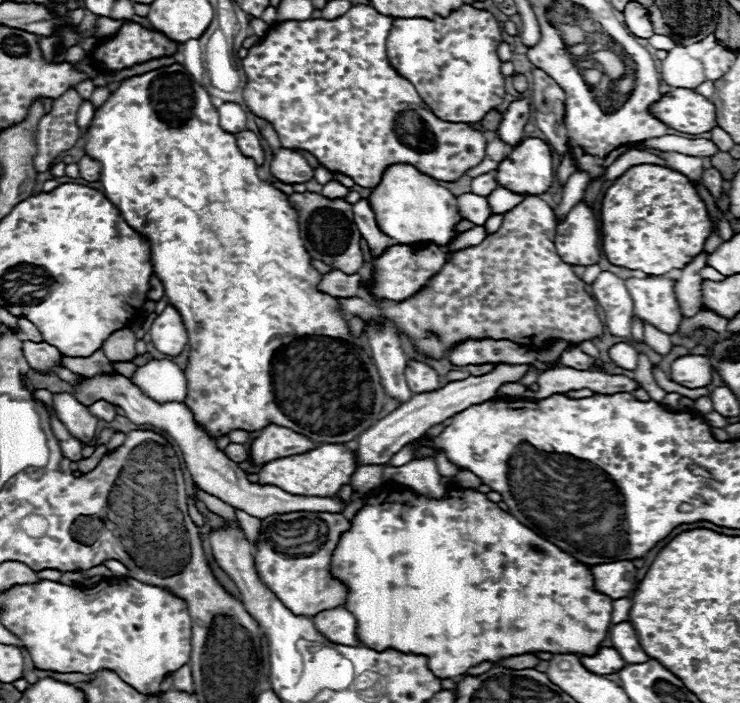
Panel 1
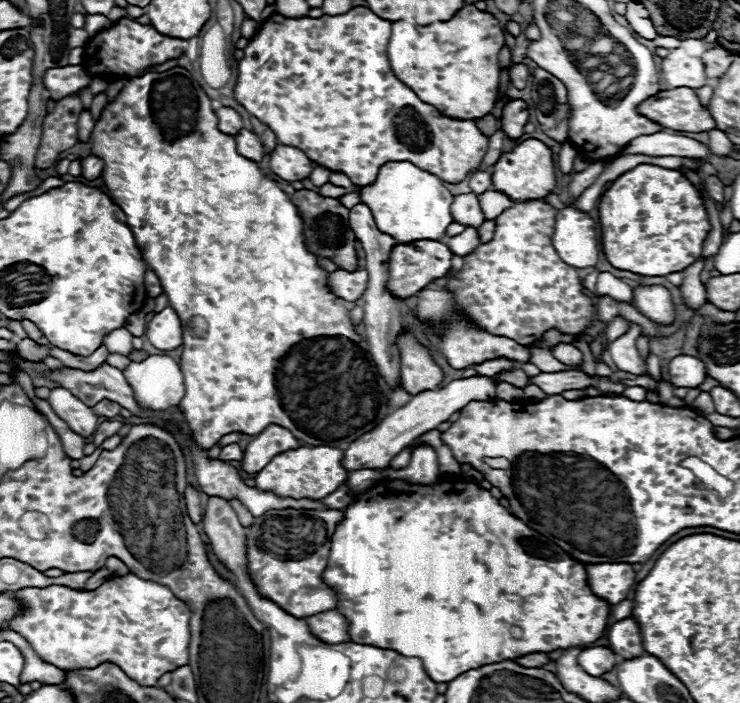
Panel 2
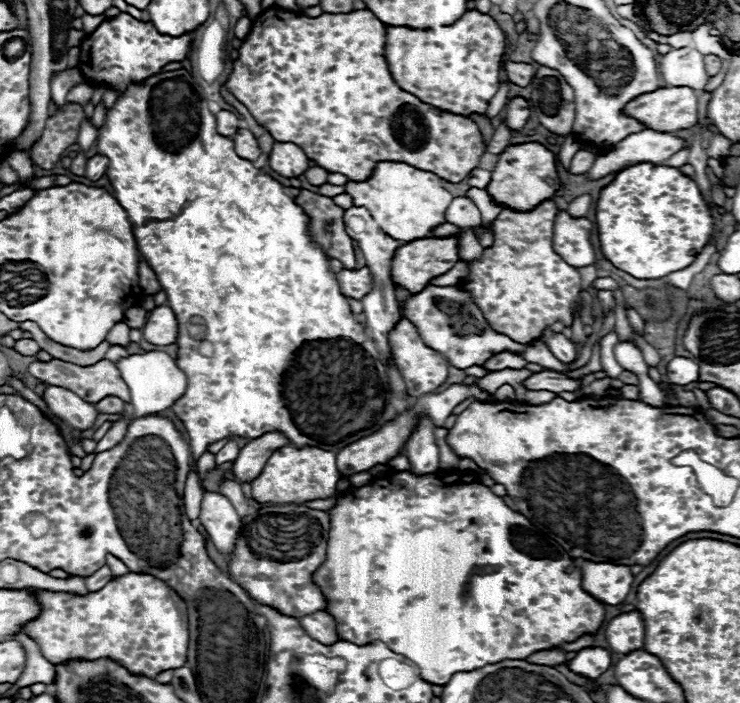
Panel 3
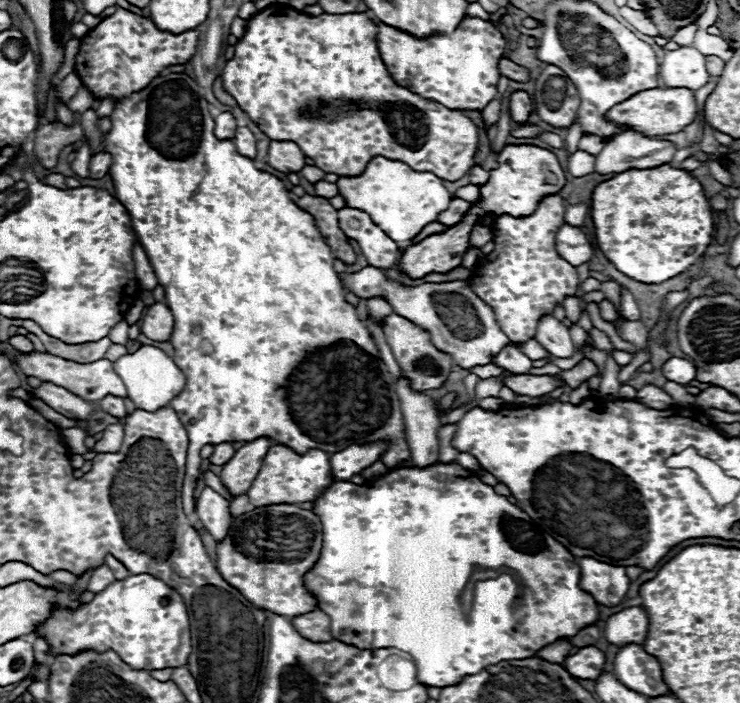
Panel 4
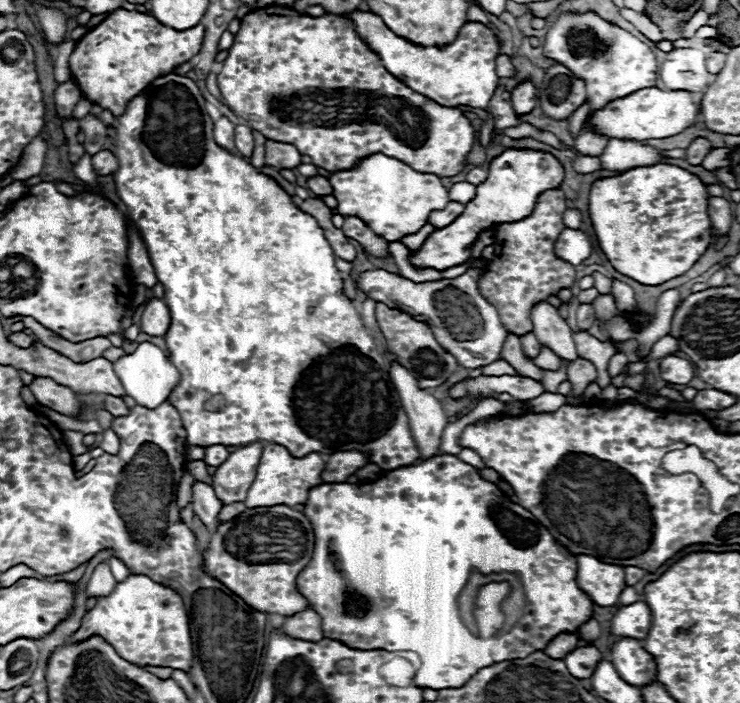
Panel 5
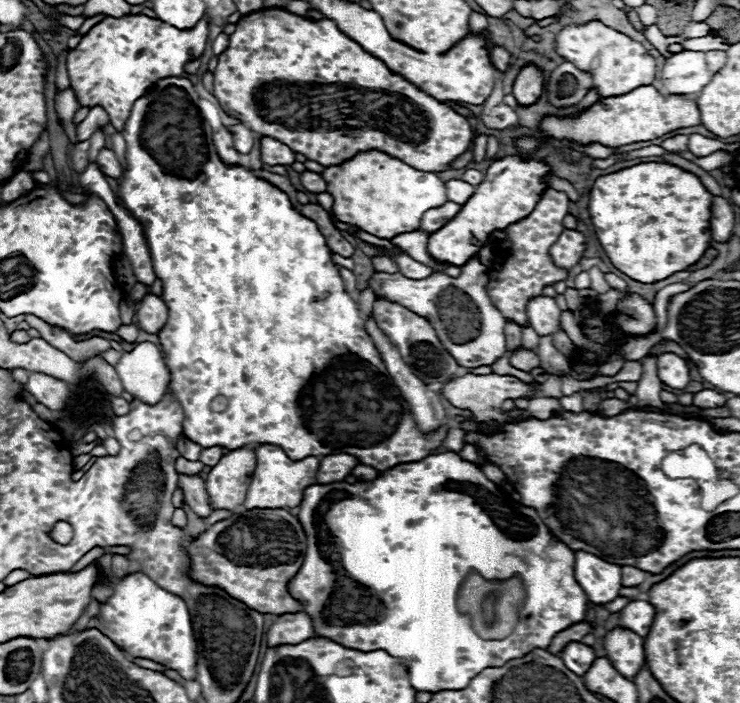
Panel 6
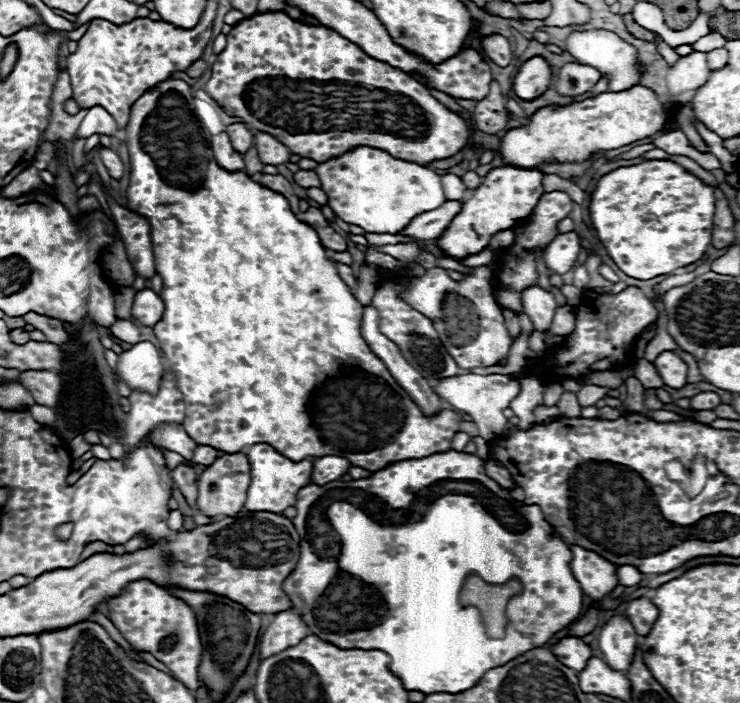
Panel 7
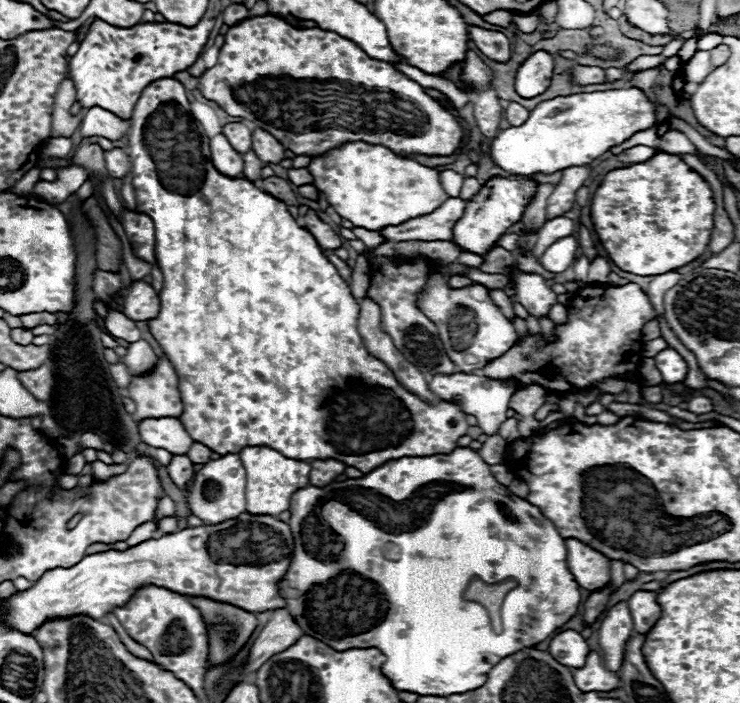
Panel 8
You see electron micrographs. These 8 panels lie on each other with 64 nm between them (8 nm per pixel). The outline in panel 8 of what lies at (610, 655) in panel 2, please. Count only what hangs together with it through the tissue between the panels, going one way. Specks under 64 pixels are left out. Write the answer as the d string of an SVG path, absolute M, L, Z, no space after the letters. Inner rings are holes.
M564 630L550 640L548 652L552 654L552 658L556 658L556 662L570 668L580 668L586 662L590 646L586 644L580 632Z

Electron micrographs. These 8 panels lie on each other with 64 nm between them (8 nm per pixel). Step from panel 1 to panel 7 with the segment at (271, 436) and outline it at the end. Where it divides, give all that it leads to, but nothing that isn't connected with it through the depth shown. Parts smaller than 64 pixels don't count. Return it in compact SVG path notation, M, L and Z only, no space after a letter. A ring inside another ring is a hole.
M244 452L222 454L220 458L214 460L214 464L210 464L198 476L198 498L196 498L198 512L212 520L218 520L224 516L236 516L244 508L248 482L250 482L250 466L248 466L246 454Z

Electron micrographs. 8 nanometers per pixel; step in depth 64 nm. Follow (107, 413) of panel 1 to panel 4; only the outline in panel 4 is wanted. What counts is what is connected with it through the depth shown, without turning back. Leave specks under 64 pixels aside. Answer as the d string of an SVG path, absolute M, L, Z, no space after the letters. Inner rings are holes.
M104 396L100 400L100 408L116 418L124 418L126 416L126 408L124 408L124 400L116 398L116 396Z

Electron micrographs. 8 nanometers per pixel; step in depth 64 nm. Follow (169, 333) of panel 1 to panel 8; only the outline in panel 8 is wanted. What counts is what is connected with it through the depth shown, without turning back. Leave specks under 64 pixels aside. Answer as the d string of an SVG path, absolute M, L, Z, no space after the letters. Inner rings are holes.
M134 280L130 284L128 290L122 290L124 294L124 316L134 320L134 322L140 322L140 320L152 320L156 318L158 310L160 310L160 298L158 298L158 292L142 282L142 280Z

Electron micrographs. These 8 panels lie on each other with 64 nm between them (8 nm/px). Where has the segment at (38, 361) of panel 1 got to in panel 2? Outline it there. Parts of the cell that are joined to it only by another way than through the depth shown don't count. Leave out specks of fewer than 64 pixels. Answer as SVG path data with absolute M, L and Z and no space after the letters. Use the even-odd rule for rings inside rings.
M24 338L18 342L18 354L26 360L42 360L48 356L48 350L36 342L32 342L30 338Z

